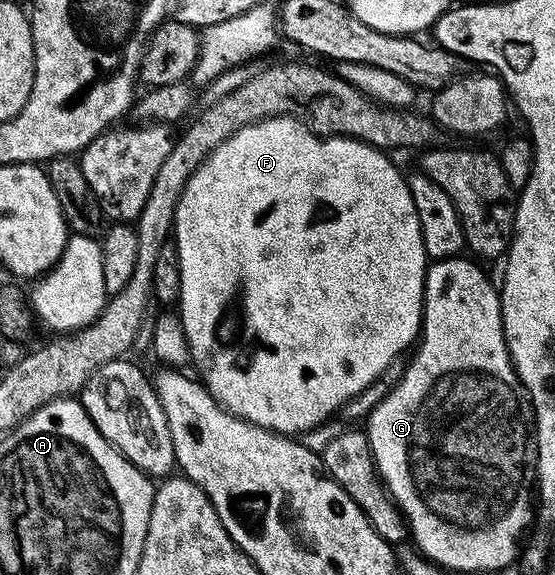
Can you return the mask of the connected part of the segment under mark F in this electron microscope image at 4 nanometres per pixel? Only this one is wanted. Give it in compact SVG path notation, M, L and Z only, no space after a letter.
M269 118L236 132L227 142L220 144L220 148L216 148L216 152L212 152L210 159L194 173L192 180L188 180L180 204L176 208L172 235L172 240L177 244L178 255L180 256L180 280L182 281L182 297L180 299L182 310L180 309L180 317L183 330L187 336L187 344L190 346L192 366L199 370L197 373L200 375L200 381L205 386L206 391L228 413L235 414L237 418L242 418L245 422L251 422L265 430L275 430L276 433L287 436L299 436L306 430L316 429L331 416L337 415L345 402L352 400L352 396L356 396L356 392L364 392L364 388L368 388L368 384L372 384L372 380L376 380L380 376L380 372L384 372L384 368L388 368L388 364L395 362L406 349L409 351L415 345L422 329L422 298L426 294L428 259L422 233L420 232L420 216L416 216L416 204L412 204L412 192L410 191L407 175L405 173L402 175L382 154L385 153L381 149L368 146L365 142L358 142L355 138L319 138L318 135L313 134L308 127L296 121L295 118Z

